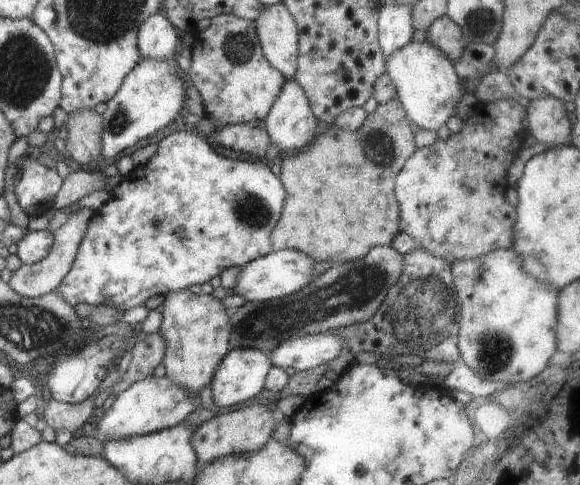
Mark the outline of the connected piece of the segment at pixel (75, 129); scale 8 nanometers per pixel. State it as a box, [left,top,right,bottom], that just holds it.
[63,108,103,169]

